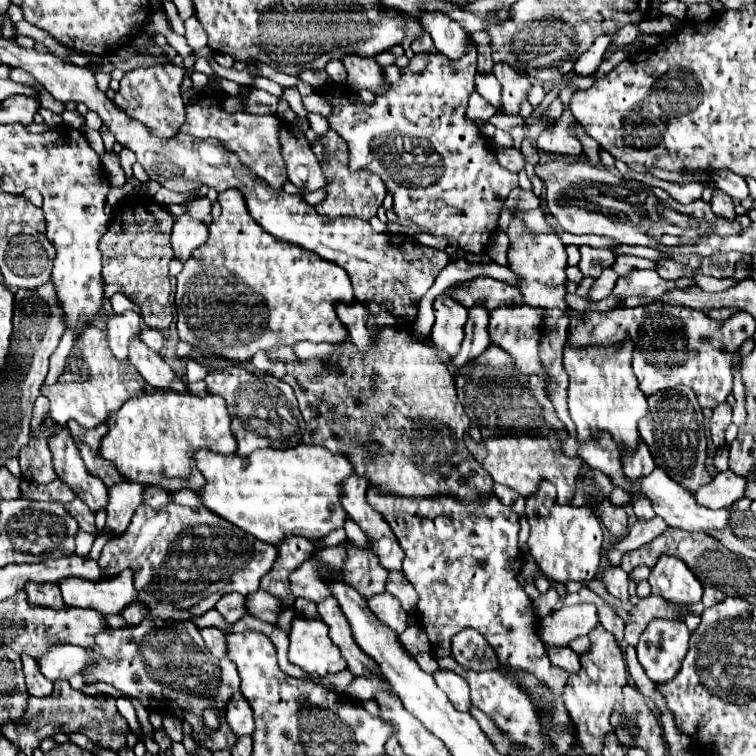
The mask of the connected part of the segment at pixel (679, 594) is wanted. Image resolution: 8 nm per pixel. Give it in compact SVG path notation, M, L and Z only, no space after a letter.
M660 556L658 564L652 568L650 578L652 594L658 594L674 604L696 604L702 598L700 580L674 556Z

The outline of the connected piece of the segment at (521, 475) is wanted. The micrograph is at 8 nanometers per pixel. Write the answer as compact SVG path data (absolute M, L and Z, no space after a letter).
M560 432L558 436L490 436L482 442L474 442L470 436L466 438L466 446L470 448L472 456L490 472L494 482L502 482L510 488L514 488L524 498L530 496L542 480L550 480L558 490L558 502L570 504L572 492L576 488L576 478L580 474L582 458L568 458L562 452L562 440L566 432Z

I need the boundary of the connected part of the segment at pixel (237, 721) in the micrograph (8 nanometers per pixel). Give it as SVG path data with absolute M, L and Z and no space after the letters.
M234 694L226 708L226 722L236 736L246 736L254 732L254 718L250 712L250 704L246 704L242 694Z

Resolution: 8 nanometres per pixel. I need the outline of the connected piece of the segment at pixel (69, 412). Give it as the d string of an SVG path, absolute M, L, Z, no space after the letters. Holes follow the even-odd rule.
M88 326L76 338L74 348L68 356L66 370L60 374L58 382L50 386L42 386L42 394L50 400L50 418L54 422L64 426L68 420L76 420L84 428L94 428L100 422L104 422L112 410L118 410L130 396L142 394L144 384L146 382L130 362L120 362L114 360L114 356L110 356L106 334L96 326ZM78 360L86 364L88 370L86 376L82 376Z

